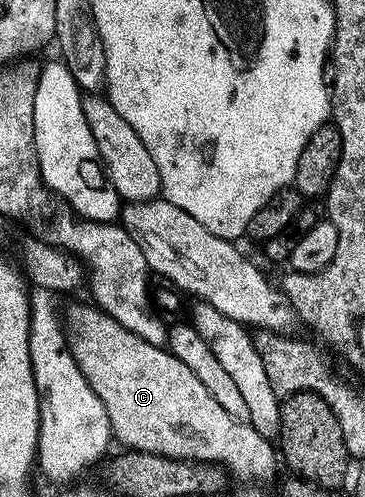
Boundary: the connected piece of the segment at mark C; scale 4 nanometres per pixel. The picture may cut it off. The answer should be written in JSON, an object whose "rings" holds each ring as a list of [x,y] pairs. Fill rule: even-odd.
{"rings":[[[87,303],[87,305],[74,305],[70,309],[70,321],[68,317],[68,348],[76,359],[84,379],[88,379],[88,383],[92,387],[92,391],[96,391],[100,403],[104,403],[104,411],[108,411],[108,419],[110,420],[110,432],[117,444],[119,441],[122,447],[125,447],[127,450],[139,453],[155,453],[161,457],[170,457],[173,461],[204,461],[213,463],[224,467],[227,474],[234,476],[235,473],[242,481],[262,481],[265,477],[273,475],[274,457],[276,461],[275,446],[273,449],[270,446],[273,444],[267,438],[261,437],[247,422],[238,421],[232,415],[228,415],[228,411],[224,411],[224,407],[220,407],[220,403],[216,403],[216,399],[212,399],[212,391],[208,391],[208,387],[204,387],[204,383],[200,379],[196,379],[193,371],[188,367],[184,367],[184,363],[180,363],[180,359],[176,359],[176,355],[171,353],[169,348],[153,345],[152,343],[144,343],[144,339],[140,339],[140,335],[132,335],[132,331],[120,327],[120,323],[116,323],[116,319],[112,319],[107,313],[103,313],[101,309],[90,303]]]}

